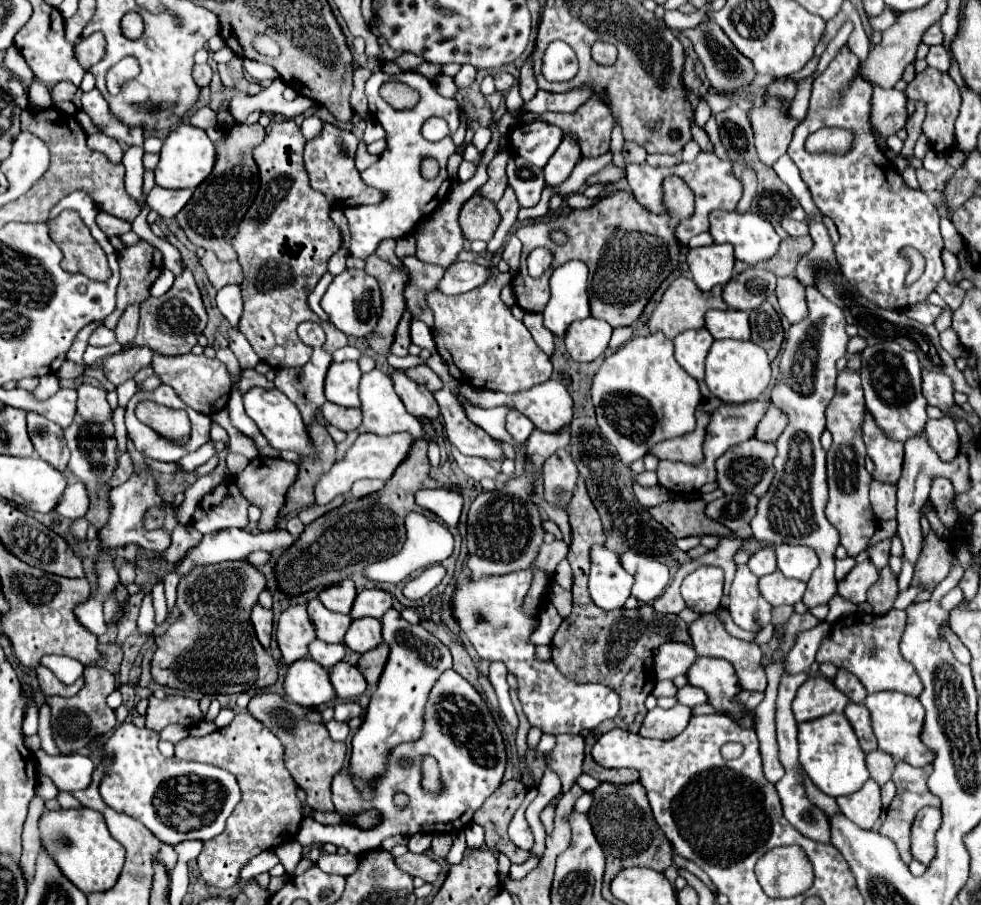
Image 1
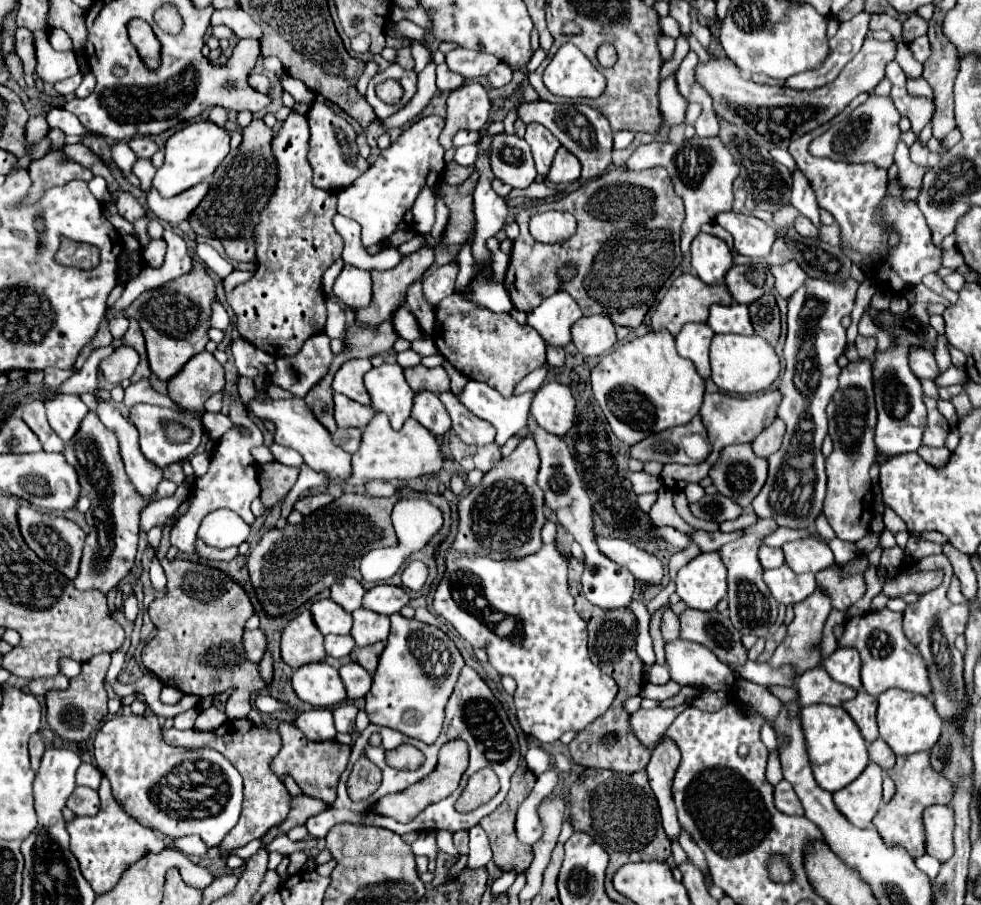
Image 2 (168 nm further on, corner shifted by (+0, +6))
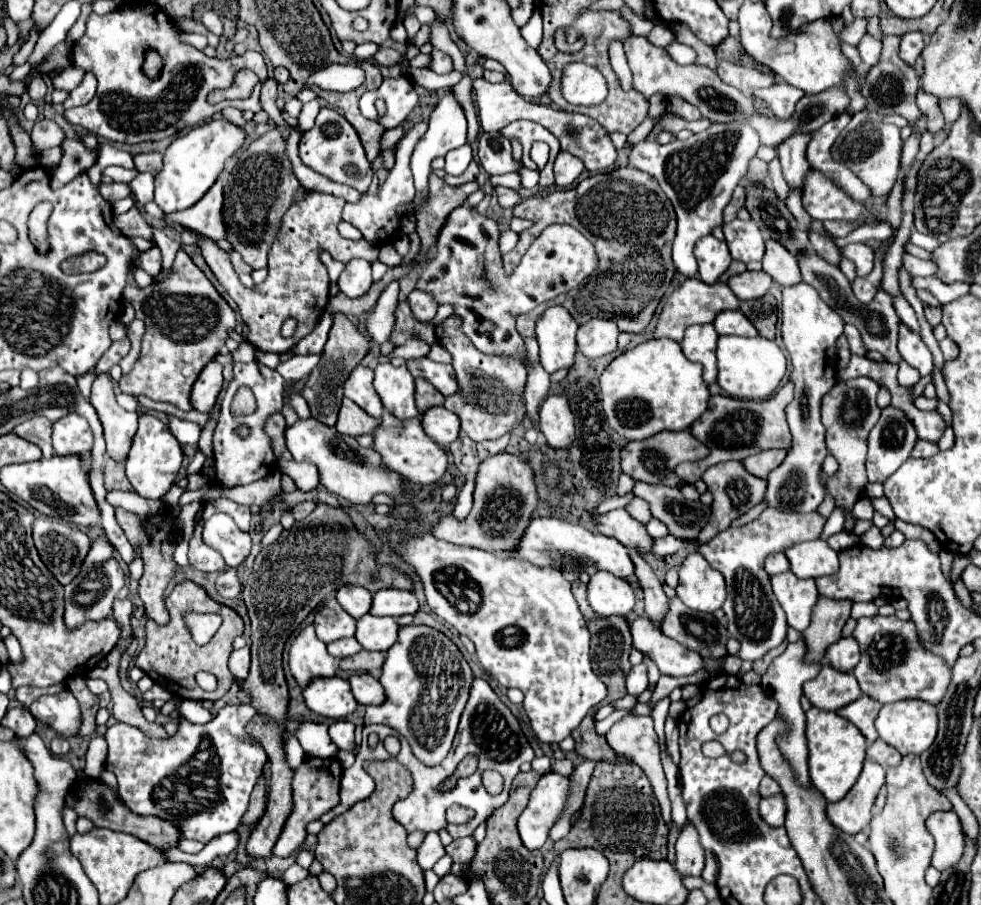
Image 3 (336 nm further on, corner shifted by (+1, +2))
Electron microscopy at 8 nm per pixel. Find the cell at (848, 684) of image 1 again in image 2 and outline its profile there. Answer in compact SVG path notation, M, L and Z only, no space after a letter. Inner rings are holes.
M837 648L827 660L823 660L823 668L829 672L829 676L841 684L847 684L855 690L861 688L859 678L859 652L855 648Z

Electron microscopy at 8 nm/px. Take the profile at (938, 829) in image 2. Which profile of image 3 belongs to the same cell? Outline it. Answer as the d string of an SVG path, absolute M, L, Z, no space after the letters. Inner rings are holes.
M954 810L934 812L926 820L926 828L936 842L932 866L940 872L954 866L964 852L964 832L958 814Z

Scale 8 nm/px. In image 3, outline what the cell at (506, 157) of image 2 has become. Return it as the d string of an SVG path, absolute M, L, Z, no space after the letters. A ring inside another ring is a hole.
M482 132L478 136L478 158L480 166L488 174L508 174L518 172L522 168L520 162L514 162L510 140L502 134L492 136L488 132Z

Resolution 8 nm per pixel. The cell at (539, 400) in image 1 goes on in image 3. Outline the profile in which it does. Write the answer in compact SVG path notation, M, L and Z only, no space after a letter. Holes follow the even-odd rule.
M548 396L540 408L540 430L552 448L568 448L574 438L574 414L566 396Z

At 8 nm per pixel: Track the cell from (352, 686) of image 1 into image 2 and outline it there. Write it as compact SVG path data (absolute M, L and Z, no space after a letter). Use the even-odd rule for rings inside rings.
M349 662L349 664L341 666L339 676L341 676L343 684L345 684L349 700L357 700L357 698L365 696L369 692L369 688L371 688L371 682L373 682L371 674L365 668L361 668L359 664L355 664L355 662Z

